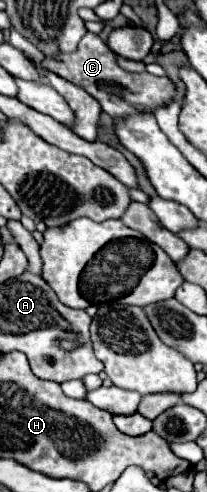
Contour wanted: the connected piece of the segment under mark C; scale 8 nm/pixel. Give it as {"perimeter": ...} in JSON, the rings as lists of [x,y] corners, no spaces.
{"perimeter":[[[92,32],[84,34],[84,38],[78,44],[78,50],[72,54],[44,56],[38,70],[50,70],[62,76],[64,80],[70,80],[72,84],[84,88],[90,96],[98,100],[102,110],[110,116],[128,116],[132,112],[152,112],[154,106],[166,106],[176,96],[176,88],[166,76],[158,78],[148,72],[132,74],[122,70],[116,64],[116,54],[100,40],[100,36]]]}

